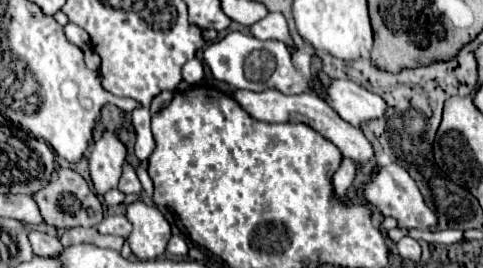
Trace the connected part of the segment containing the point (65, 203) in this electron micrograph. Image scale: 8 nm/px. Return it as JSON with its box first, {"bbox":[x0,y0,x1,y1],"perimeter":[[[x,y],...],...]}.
{"bbox":[33,164,103,228],"perimeter":[[[57,164],[57,176],[55,176],[53,184],[49,184],[49,188],[43,188],[41,192],[33,194],[33,198],[39,204],[45,224],[51,224],[55,228],[73,228],[73,226],[93,228],[103,220],[103,204],[91,192],[91,188],[83,180],[83,176],[79,176],[75,170],[61,168],[59,164]]]}

